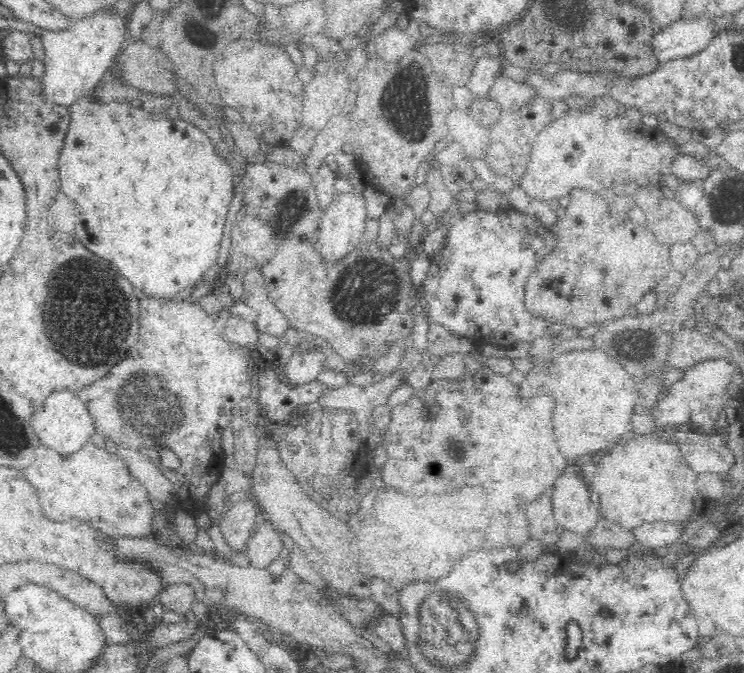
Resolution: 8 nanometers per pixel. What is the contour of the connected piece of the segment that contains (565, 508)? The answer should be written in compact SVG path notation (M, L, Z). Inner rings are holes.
M566 470L556 482L554 490L554 516L562 528L570 532L592 532L598 522L598 507L588 502L588 494L582 478L576 472Z

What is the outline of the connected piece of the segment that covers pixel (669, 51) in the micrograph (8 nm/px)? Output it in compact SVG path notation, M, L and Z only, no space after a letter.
M700 14L692 20L678 20L663 29L657 29L653 36L653 52L663 61L689 57L704 50L715 37L714 16Z

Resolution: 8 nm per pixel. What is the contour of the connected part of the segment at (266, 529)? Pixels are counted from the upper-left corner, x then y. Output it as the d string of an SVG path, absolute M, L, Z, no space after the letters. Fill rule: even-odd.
M266 518L258 530L254 527L245 545L244 552L249 557L250 565L258 569L267 568L274 559L277 559L278 547L280 548L278 544L282 544L280 535L274 530L272 523Z

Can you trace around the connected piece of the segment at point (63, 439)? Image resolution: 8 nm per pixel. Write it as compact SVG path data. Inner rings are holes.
M50 392L46 402L42 402L42 410L32 412L30 416L30 424L34 428L34 434L40 438L42 444L46 444L48 448L68 454L68 452L76 452L94 432L94 420L86 408L86 404L74 394L74 392Z

